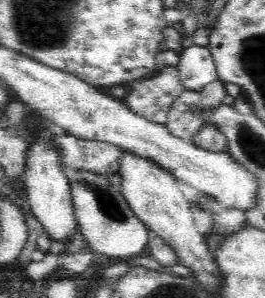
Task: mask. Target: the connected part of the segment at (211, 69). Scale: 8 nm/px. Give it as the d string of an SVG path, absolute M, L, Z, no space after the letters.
M192 45L179 54L178 80L187 90L198 91L218 78L209 46Z

